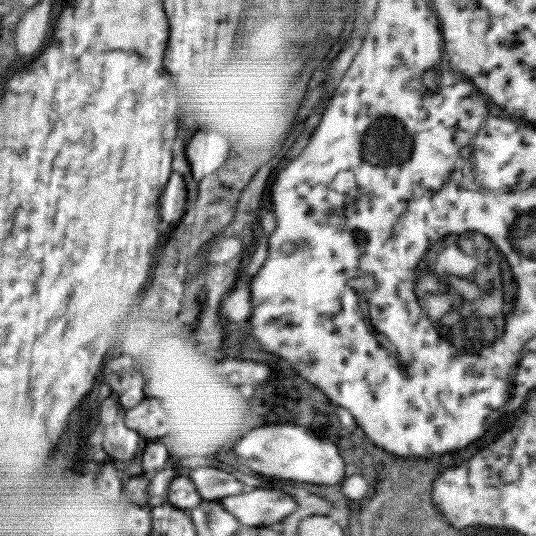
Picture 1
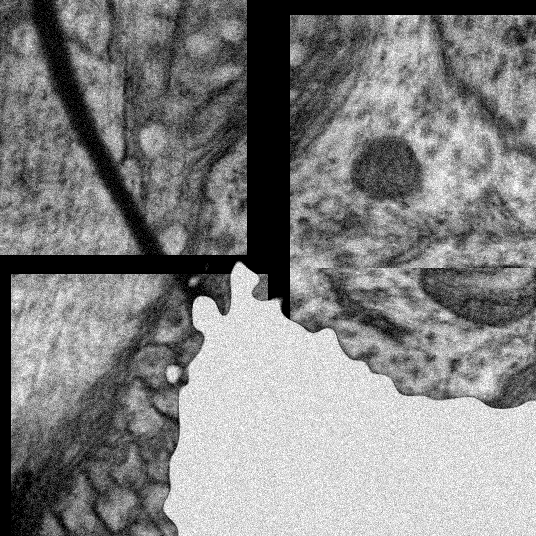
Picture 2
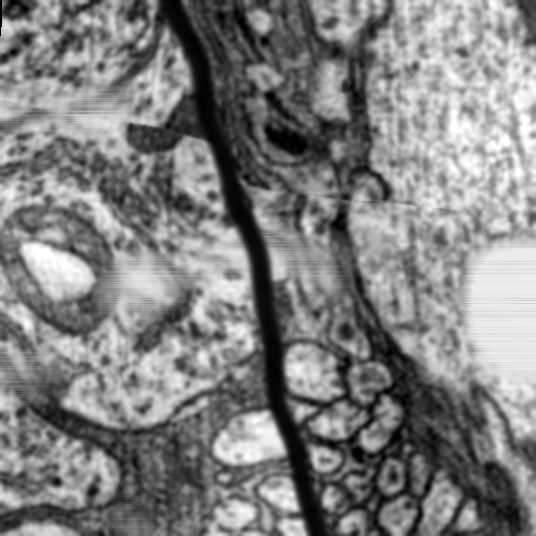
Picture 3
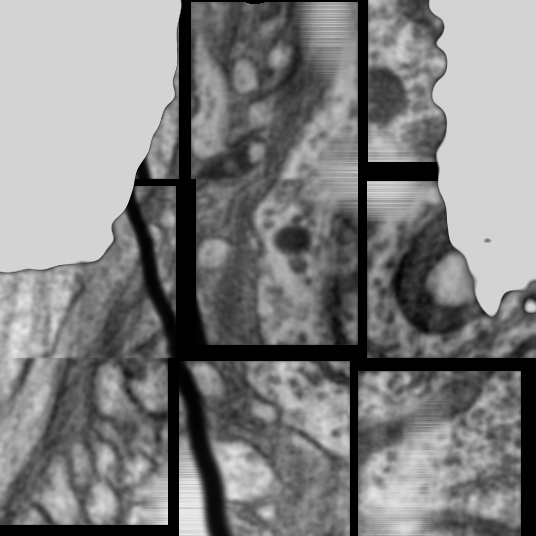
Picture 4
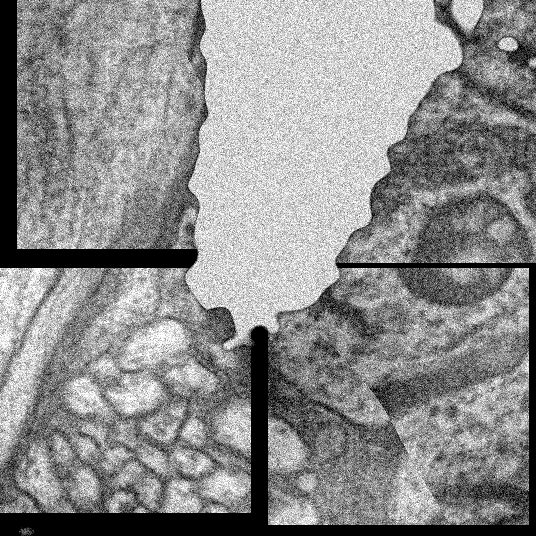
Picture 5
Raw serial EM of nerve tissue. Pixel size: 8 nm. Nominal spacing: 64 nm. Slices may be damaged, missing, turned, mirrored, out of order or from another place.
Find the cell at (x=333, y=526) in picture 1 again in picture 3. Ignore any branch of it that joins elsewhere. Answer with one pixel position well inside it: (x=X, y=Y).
(x=234, y=514)

